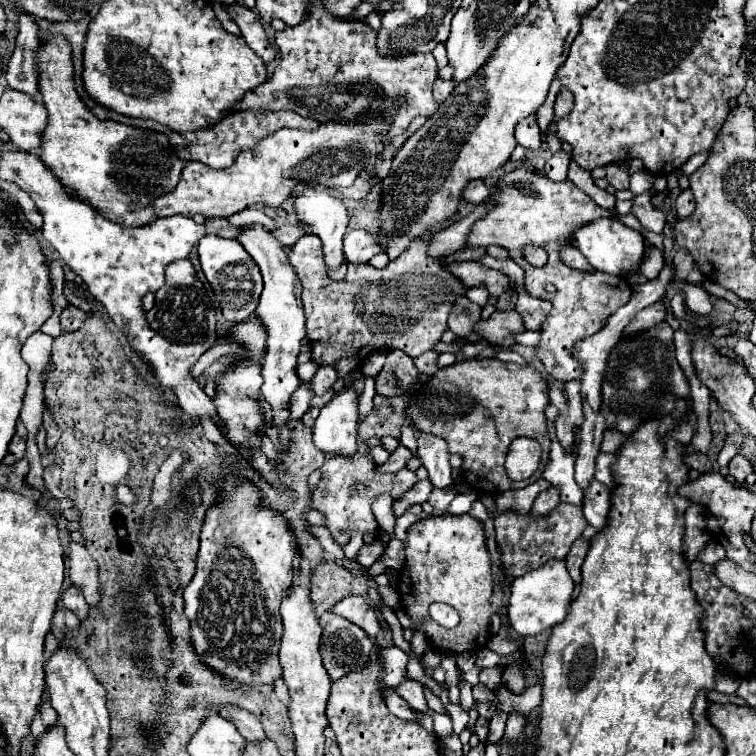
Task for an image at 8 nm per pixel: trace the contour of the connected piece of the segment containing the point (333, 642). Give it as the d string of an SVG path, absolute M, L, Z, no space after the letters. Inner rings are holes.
M332 609L320 617L320 625L324 629L320 653L330 679L338 681L350 671L358 671L374 649L374 641L366 635L366 631L336 615Z

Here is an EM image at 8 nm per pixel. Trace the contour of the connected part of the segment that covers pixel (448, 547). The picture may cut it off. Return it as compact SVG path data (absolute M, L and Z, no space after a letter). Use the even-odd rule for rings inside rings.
M438 515L438 517L428 517L424 521L414 523L408 529L408 539L406 539L406 565L400 571L400 583L398 583L398 593L402 597L402 605L406 613L412 619L412 627L416 629L420 623L424 623L426 637L430 639L432 647L436 651L446 651L446 653L476 653L486 647L490 639L490 617L496 613L494 605L490 603L492 591L494 591L494 575L492 575L492 559L486 547L486 527L482 521L474 519L472 515ZM436 601L452 605L458 615L460 623L454 629L444 629L440 627L430 615L428 607Z

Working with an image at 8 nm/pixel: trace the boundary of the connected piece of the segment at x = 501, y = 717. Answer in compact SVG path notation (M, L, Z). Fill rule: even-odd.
M497 710L494 717L489 721L489 735L486 745L488 745L488 743L496 743L496 745L498 745L498 741L500 741L504 733L507 719L508 713Z

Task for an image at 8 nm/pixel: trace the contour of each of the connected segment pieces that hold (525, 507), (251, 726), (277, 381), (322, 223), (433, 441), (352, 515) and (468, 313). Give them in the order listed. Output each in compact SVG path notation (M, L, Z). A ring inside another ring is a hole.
M543 478L519 490L509 490L496 496L496 508L499 513L512 511L520 515L530 512L535 498L551 484Z
M224 707L220 711L220 717L230 719L238 727L240 735L244 739L252 741L252 743L260 743L260 741L266 741L268 739L266 733L264 733L264 729L262 729L262 723L252 713L244 711L240 707Z
M258 223L244 225L238 241L250 253L250 257L256 261L256 265L260 267L262 277L264 277L264 291L262 291L260 303L254 311L256 315L262 315L262 323L266 323L266 329L268 329L268 353L264 357L264 367L262 367L262 377L264 377L262 395L264 395L266 403L272 407L272 413L274 413L272 423L278 427L280 449L282 449L282 453L286 453L286 449L292 443L292 439L290 439L292 429L288 425L290 423L290 395L302 383L296 373L300 343L306 337L304 305L300 299L302 285L300 285L300 279L296 275L294 267L290 265L280 241L270 231L266 231L262 225L258 225Z
M306 189L294 199L298 217L316 231L324 245L324 261L328 271L336 271L344 263L342 237L348 225L346 207L328 191Z
M418 431L418 457L422 465L428 469L428 475L436 487L450 487L452 481L452 465L450 465L450 451L446 439Z
M354 453L350 457L336 455L326 459L322 465L322 479L312 495L312 507L324 513L326 527L330 529L334 541L338 541L344 547L350 541L350 531L358 531L362 535L378 533L378 521L372 513L372 503L378 495L390 493L392 483L392 473L378 473L378 465L374 463L372 453Z
M466 297L458 299L450 317L448 317L448 327L458 335L458 337L468 337L474 333L474 327L480 321L480 311L482 307L478 307L476 303L468 301Z

